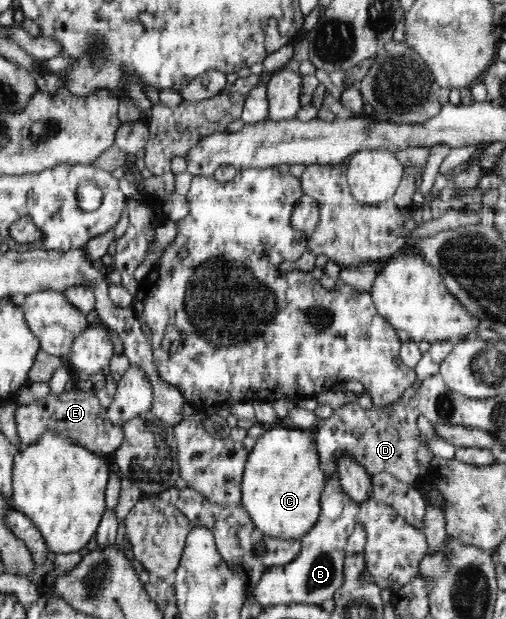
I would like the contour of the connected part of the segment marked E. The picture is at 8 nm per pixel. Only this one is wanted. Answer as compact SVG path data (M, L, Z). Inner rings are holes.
M66 389L60 395L48 393L40 402L30 405L18 405L16 413L16 431L22 446L34 445L46 431L57 431L78 445L102 456L119 448L123 438L121 425L114 425L107 416L105 408L93 391L83 392L79 389Z

